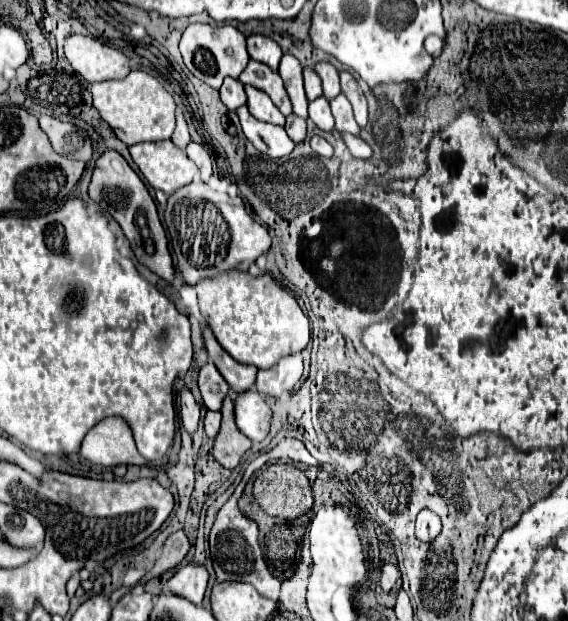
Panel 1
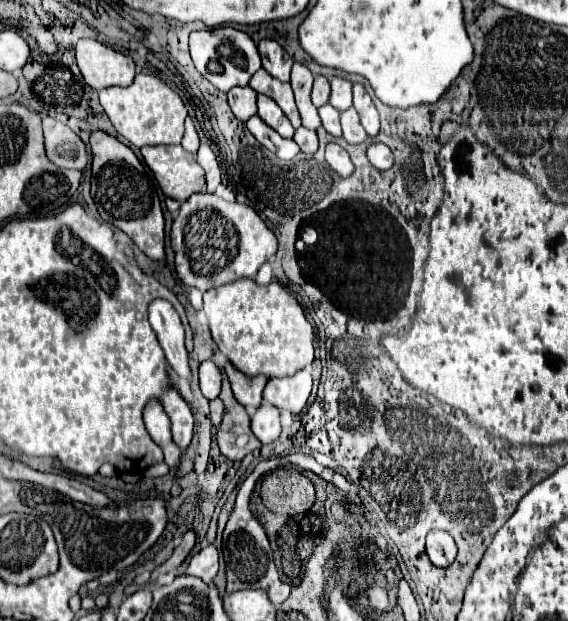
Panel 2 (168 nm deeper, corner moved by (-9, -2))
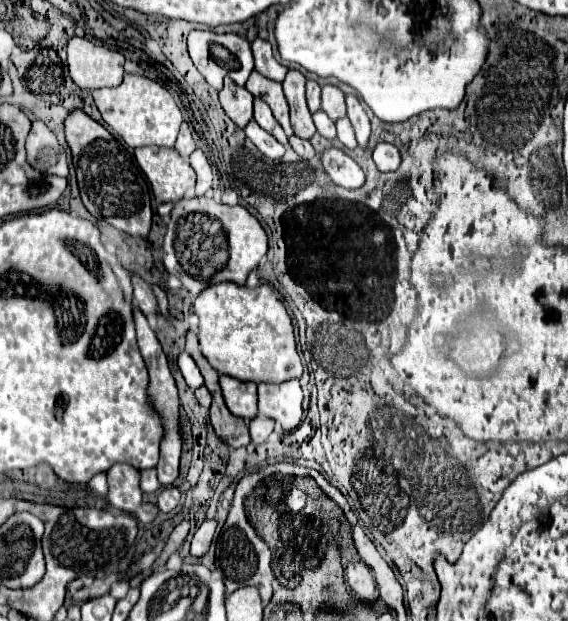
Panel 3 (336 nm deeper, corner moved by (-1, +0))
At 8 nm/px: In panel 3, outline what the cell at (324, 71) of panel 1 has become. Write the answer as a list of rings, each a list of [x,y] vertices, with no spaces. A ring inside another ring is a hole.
[[[323,86],[323,98],[321,98],[321,108],[327,112],[331,120],[343,118],[345,116],[345,96],[337,86]]]

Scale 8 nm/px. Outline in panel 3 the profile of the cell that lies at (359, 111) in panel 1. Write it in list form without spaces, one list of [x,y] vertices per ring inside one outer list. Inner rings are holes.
[[[347,94],[345,98],[347,98],[347,118],[351,120],[351,124],[355,128],[359,146],[365,146],[367,140],[369,140],[369,134],[371,134],[369,116],[363,110],[363,106],[361,106],[361,102],[359,102],[359,98],[355,94]]]

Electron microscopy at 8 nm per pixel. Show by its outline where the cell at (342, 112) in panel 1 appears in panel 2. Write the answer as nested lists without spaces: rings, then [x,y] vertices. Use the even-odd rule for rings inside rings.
[[[355,108],[347,110],[341,114],[341,124],[343,124],[343,138],[349,144],[361,144],[367,140],[367,134],[359,122],[359,116],[355,112]]]

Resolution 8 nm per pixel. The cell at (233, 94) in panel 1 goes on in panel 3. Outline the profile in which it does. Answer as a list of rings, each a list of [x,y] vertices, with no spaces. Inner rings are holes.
[[[225,78],[225,86],[219,92],[219,100],[221,100],[225,114],[237,126],[245,128],[245,124],[253,118],[253,96],[245,88],[233,84],[233,80]]]

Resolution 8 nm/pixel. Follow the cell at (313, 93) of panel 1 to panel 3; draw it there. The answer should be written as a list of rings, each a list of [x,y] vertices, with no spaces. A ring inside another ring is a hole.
[[[315,80],[307,82],[307,104],[311,112],[321,108],[321,86]]]

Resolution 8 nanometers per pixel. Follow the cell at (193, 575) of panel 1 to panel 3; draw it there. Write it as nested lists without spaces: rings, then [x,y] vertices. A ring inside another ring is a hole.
[[[205,520],[199,530],[195,532],[193,540],[191,540],[191,556],[205,556],[209,546],[211,546],[211,538],[213,538],[213,532],[215,532],[215,526],[217,526],[217,520]]]

